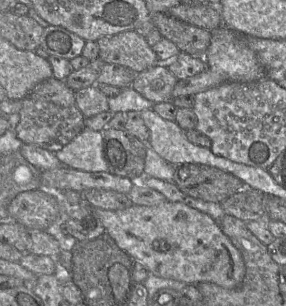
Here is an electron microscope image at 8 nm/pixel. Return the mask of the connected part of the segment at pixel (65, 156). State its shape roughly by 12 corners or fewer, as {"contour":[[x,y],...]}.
{"contour":[[85,128],[55,154],[63,166],[107,172],[101,131]]}

